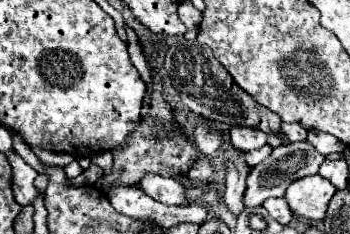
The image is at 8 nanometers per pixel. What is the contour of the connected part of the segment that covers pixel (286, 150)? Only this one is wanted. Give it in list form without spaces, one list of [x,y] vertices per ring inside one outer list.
[[[298,141],[298,143],[290,143],[290,145],[280,145],[276,147],[266,161],[258,163],[256,167],[250,169],[248,173],[248,181],[246,181],[246,195],[244,195],[244,205],[246,207],[258,207],[262,205],[268,197],[284,197],[286,187],[302,177],[308,175],[316,175],[320,163],[324,161],[324,157],[306,141]]]

